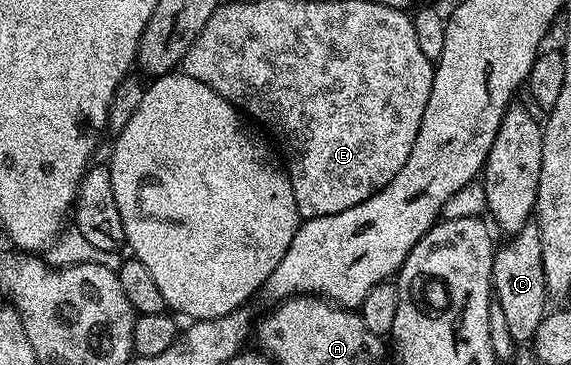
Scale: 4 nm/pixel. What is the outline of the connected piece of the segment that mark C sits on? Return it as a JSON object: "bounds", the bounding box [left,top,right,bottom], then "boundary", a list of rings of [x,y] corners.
{"bounds":[491,224,549,344],"boundary":[[[535,224],[522,226],[506,239],[507,243],[494,251],[491,288],[493,301],[501,304],[501,313],[509,328],[509,336],[517,344],[527,344],[534,339],[543,315],[548,313],[549,295],[545,284],[545,270],[541,264],[541,236]]]}

